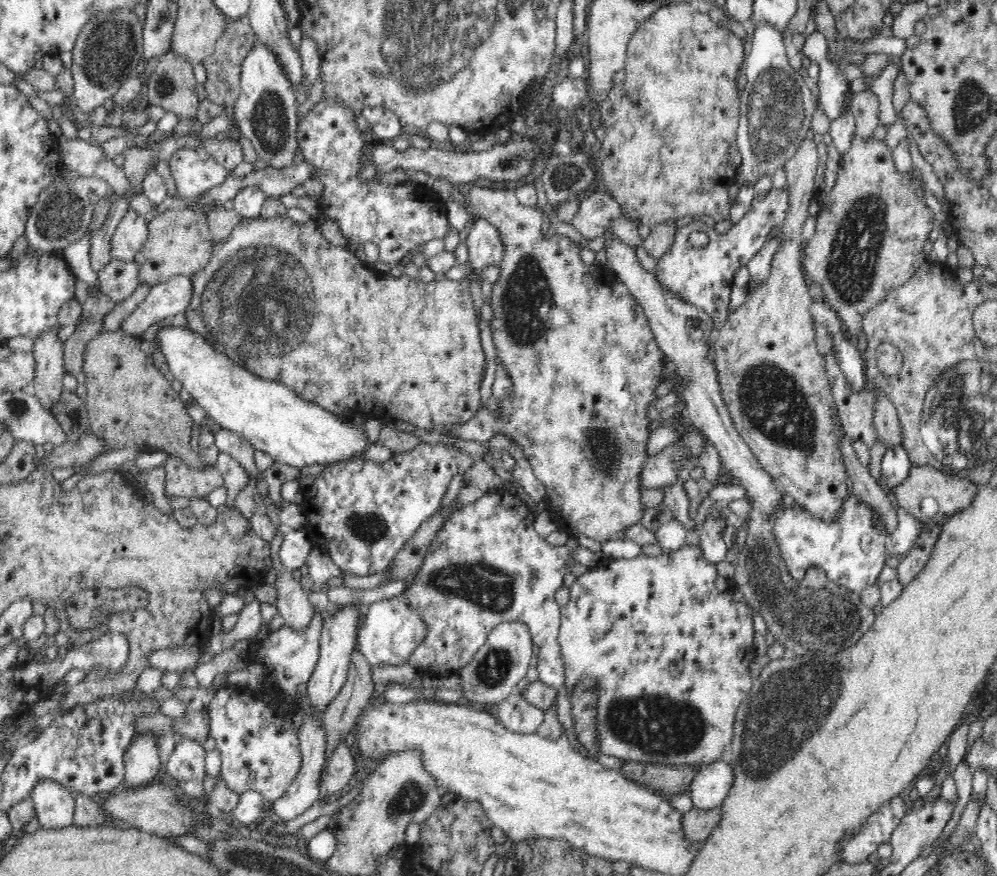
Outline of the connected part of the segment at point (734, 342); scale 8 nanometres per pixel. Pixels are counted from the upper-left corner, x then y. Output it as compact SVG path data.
M806 138L795 153L783 164L787 181L789 207L781 222L780 237L772 259L770 276L761 286L748 294L740 308L730 311L724 326L717 330L712 343L713 362L729 414L740 436L750 447L762 469L798 504L803 504L816 517L832 518L842 498L850 492L850 482L839 449L839 436L844 433L840 421L835 418L835 402L821 357L816 349L814 318L810 305L813 301L804 282L802 266L802 228L809 224L808 206L813 200L814 176L818 166L816 142Z

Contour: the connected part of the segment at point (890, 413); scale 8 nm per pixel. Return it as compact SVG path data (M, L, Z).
M871 385L876 390L878 397L875 406L874 428L877 430L877 437L882 440L885 446L902 447L904 442L903 428L898 420L897 411L892 402L888 400L880 389Z

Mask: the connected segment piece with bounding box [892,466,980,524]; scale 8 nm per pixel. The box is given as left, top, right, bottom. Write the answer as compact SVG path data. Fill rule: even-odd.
M912 466L909 476L904 481L895 483L895 487L892 489L899 506L918 520L925 519L920 511L922 500L934 498L938 503L938 510L930 521L943 524L952 515L970 508L976 492L979 491L979 486L980 484L971 481L968 477L958 477L955 474L944 473L942 470L931 467Z

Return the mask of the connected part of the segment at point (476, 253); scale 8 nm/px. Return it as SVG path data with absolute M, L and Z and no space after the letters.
M477 217L468 231L466 246L468 247L468 267L472 276L480 280L481 271L488 265L500 265L504 251L501 236L497 228L484 217Z

